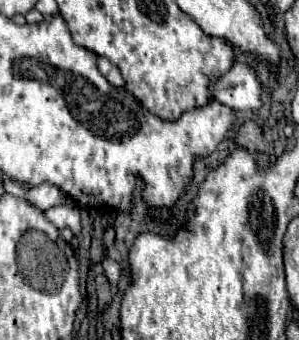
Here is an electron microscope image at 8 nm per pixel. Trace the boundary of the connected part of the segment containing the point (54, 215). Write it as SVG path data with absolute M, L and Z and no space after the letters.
M67 203L63 205L55 205L51 209L45 211L45 217L57 227L57 229L63 229L63 227L69 227L73 231L73 235L79 235L81 233L81 219L79 219L79 209L77 207L71 207Z

